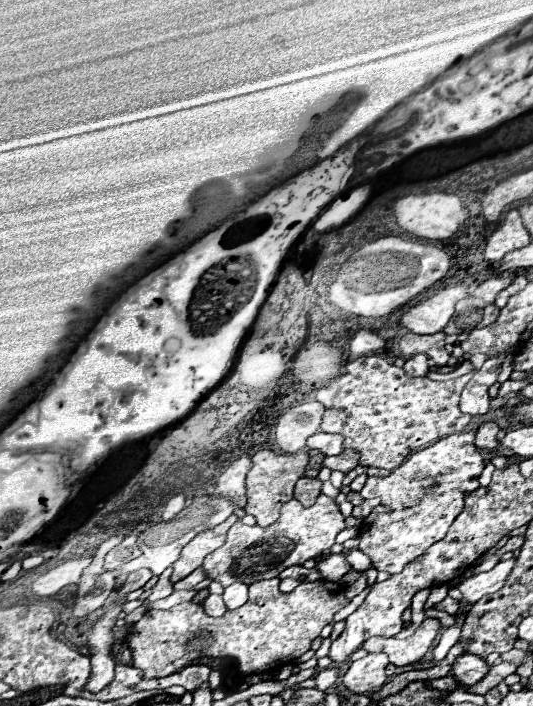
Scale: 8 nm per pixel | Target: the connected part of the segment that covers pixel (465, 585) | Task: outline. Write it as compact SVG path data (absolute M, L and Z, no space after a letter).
M507 559L507 561L499 561L491 571L485 573L477 573L473 577L467 577L461 585L459 591L463 593L463 599L459 601L459 615L465 615L467 609L477 603L481 597L499 591L507 579L507 575L513 569L515 559Z

